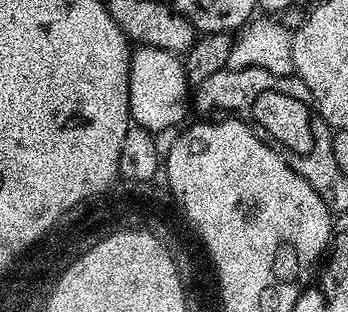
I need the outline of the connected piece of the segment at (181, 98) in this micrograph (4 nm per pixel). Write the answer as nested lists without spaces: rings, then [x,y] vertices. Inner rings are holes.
[[[146,46],[135,48],[130,67],[129,118],[137,127],[157,132],[179,126],[186,115],[186,103],[190,101],[190,84],[183,60],[175,52]]]

